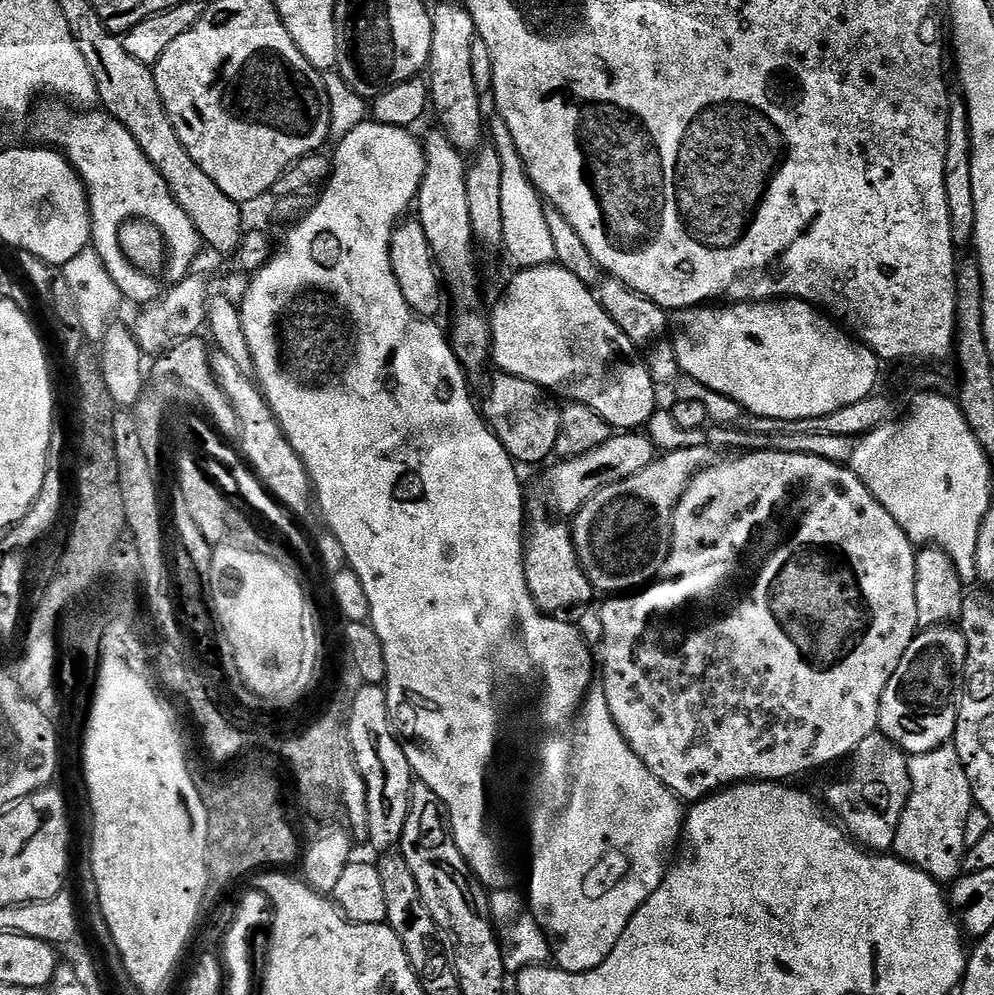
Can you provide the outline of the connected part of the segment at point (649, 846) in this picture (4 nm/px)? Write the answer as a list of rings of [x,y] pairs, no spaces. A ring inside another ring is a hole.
[[[589,691],[578,713],[574,775],[568,798],[548,839],[535,853],[536,861],[532,864],[532,877],[526,891],[528,909],[548,938],[555,967],[564,972],[589,972],[606,962],[614,946],[618,946],[618,938],[622,938],[626,926],[630,926],[630,918],[634,918],[636,911],[664,881],[686,823],[685,809],[680,807],[678,797],[658,782],[658,778],[646,770],[646,762],[630,750],[630,742],[626,742],[622,730],[614,722],[614,714],[610,714],[604,691]]]

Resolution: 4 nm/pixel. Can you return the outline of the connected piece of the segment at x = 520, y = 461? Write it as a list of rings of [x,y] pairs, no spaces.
[[[505,372],[496,374],[492,385],[488,388],[488,401],[482,404],[482,412],[488,421],[489,428],[496,433],[502,442],[504,449],[510,453],[517,465],[540,464],[549,455],[555,453],[558,442],[558,430],[560,429],[560,408],[557,401],[545,389],[538,387],[534,382],[526,382],[526,378],[511,376]]]

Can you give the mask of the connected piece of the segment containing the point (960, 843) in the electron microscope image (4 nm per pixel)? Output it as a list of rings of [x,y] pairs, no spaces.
[[[945,746],[930,754],[911,757],[908,769],[910,798],[892,852],[937,880],[941,886],[951,885],[964,872],[964,854],[968,850],[966,822],[974,807],[966,766],[955,746]]]

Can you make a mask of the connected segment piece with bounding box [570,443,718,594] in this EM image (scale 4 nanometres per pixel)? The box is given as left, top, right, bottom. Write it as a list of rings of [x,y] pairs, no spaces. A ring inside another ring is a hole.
[[[700,444],[693,448],[676,448],[665,456],[663,453],[662,458],[657,458],[653,464],[646,466],[642,474],[634,474],[634,478],[626,478],[598,490],[598,494],[594,494],[594,498],[590,498],[590,502],[586,502],[586,506],[582,506],[582,510],[576,513],[570,527],[578,562],[597,593],[632,594],[647,588],[663,573],[672,549],[674,510],[678,506],[680,495],[703,468],[712,467],[718,460],[713,449]]]

